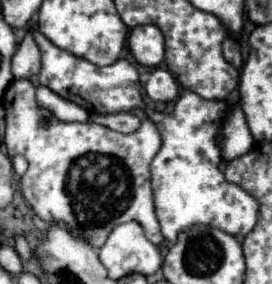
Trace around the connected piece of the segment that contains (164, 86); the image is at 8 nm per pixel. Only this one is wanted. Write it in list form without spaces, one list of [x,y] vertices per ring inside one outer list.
[[[155,67],[145,85],[145,91],[153,101],[173,101],[179,93],[179,85],[167,69]]]

